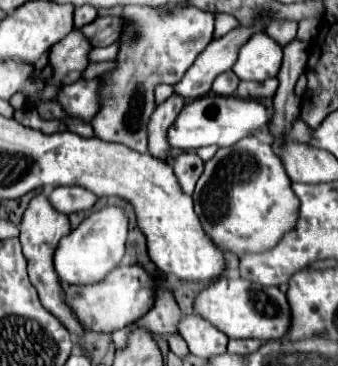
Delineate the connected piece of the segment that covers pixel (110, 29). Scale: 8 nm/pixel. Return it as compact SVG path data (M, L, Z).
M99 16L95 22L81 28L95 46L109 46L121 36L121 16Z

